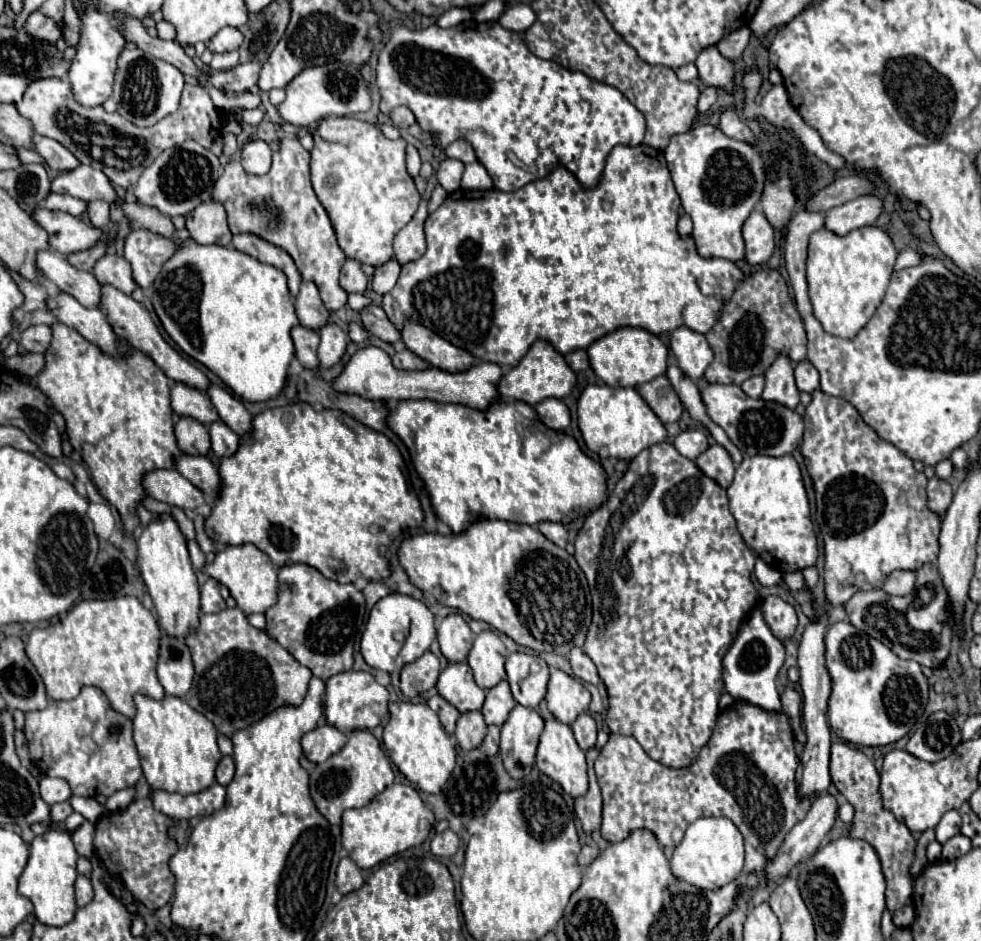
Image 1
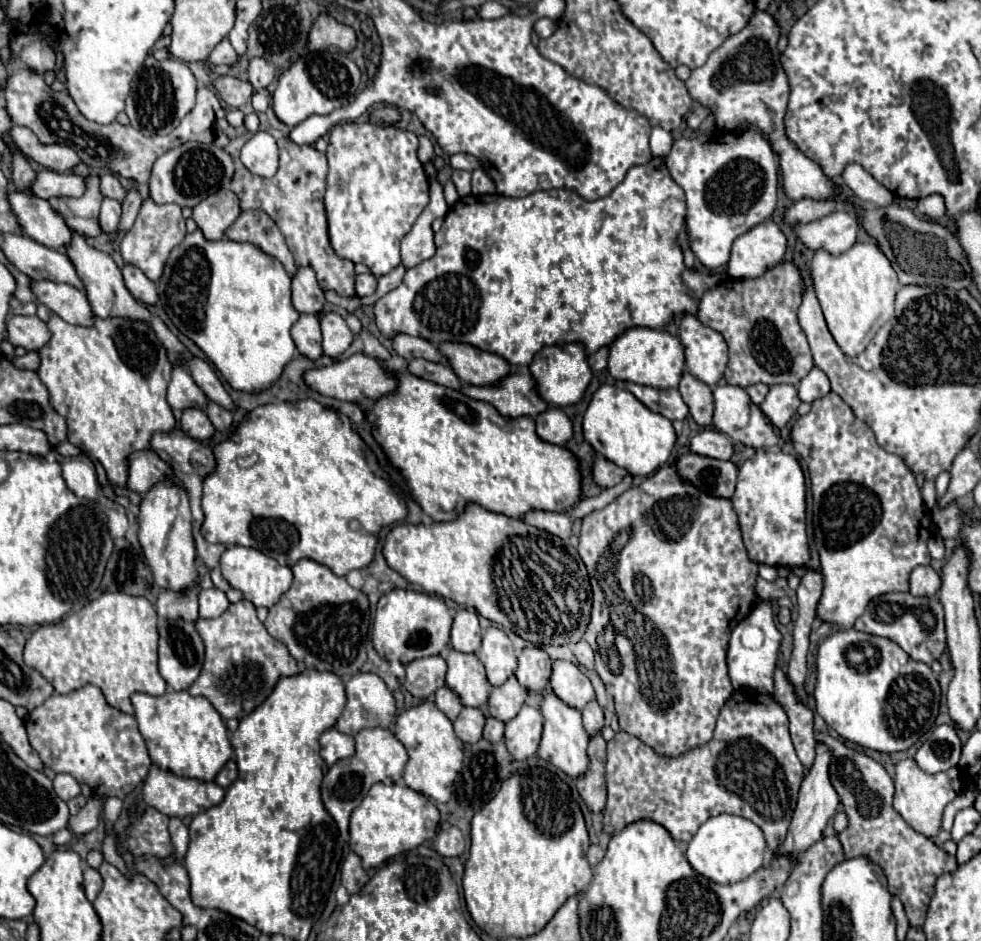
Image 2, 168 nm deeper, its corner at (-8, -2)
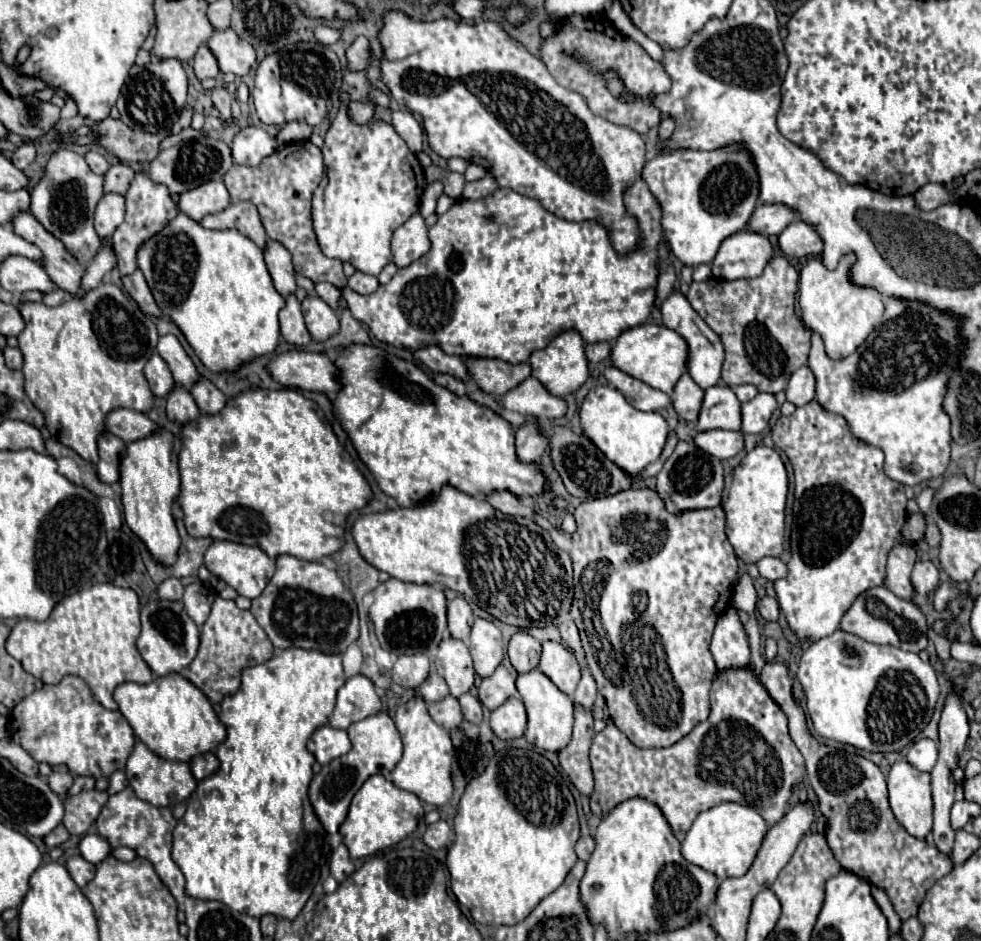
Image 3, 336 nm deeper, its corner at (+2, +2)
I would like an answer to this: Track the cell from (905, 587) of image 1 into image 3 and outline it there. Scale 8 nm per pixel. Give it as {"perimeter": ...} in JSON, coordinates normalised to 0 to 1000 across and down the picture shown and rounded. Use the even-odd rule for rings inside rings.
{"perimeter":[[[947,595],[935,597],[929,608],[929,621],[935,631],[951,629],[957,623],[957,606]]]}

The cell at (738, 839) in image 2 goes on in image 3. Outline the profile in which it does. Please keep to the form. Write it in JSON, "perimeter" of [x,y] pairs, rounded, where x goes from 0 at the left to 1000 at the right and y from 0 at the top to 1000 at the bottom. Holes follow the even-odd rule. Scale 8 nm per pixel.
{"perimeter":[[[735,852],[710,867],[694,897],[694,905],[704,918],[715,920],[717,925],[729,929],[733,935],[757,931],[766,922],[782,882],[784,876],[776,869],[776,865],[768,857]]]}

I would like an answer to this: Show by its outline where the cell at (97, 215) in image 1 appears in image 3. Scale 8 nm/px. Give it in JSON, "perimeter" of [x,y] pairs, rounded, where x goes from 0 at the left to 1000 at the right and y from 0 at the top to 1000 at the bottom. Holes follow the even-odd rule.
{"perimeter":[[[107,206],[97,223],[97,244],[103,253],[113,253],[117,242],[125,236],[127,210],[123,206]]]}

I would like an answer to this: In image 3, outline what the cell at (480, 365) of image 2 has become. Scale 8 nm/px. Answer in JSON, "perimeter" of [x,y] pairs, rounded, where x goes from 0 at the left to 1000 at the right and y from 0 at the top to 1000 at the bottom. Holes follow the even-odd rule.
{"perimeter":[[[476,380],[474,385],[480,393],[480,402],[484,404],[484,408],[505,423],[517,419],[537,400],[541,400],[541,389],[537,385],[527,389],[505,380]]]}

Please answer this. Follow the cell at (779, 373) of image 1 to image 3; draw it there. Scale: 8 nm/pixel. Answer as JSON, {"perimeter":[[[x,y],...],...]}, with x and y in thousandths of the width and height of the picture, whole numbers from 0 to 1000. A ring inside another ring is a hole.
{"perimeter":[[[774,417],[766,427],[755,431],[755,459],[774,461],[784,453],[786,440],[792,434],[792,425],[788,419]]]}

